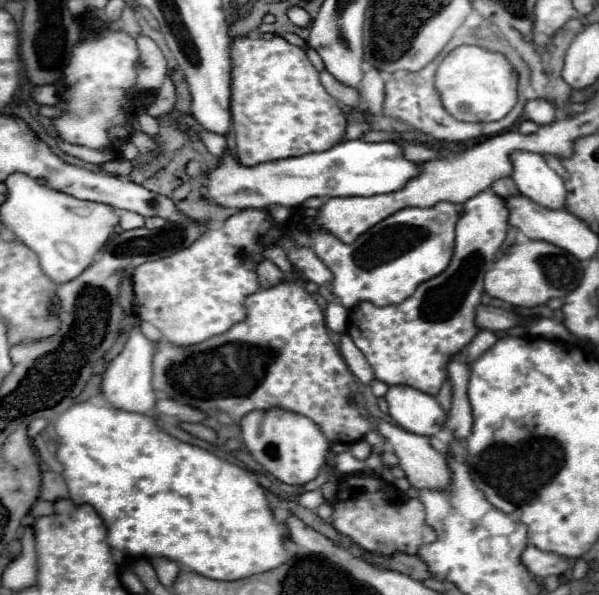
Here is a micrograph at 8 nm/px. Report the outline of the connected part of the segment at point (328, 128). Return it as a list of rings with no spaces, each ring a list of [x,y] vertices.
[[[281,37],[273,39],[237,39],[231,43],[233,85],[231,85],[231,119],[237,141],[237,159],[243,165],[299,157],[311,151],[325,151],[337,145],[345,133],[347,121],[339,103],[323,89],[319,73],[301,47],[289,45]]]

